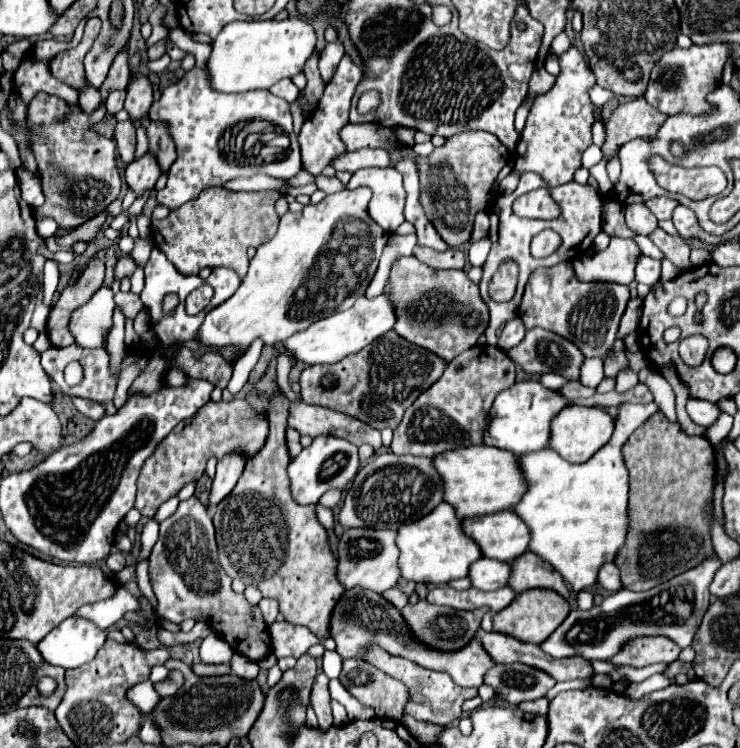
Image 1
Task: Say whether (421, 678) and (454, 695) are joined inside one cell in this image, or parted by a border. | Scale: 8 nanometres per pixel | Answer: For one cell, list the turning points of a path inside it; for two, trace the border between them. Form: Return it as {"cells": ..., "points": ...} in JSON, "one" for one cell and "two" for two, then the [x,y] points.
{"cells":"one","points":[[436,692]]}

